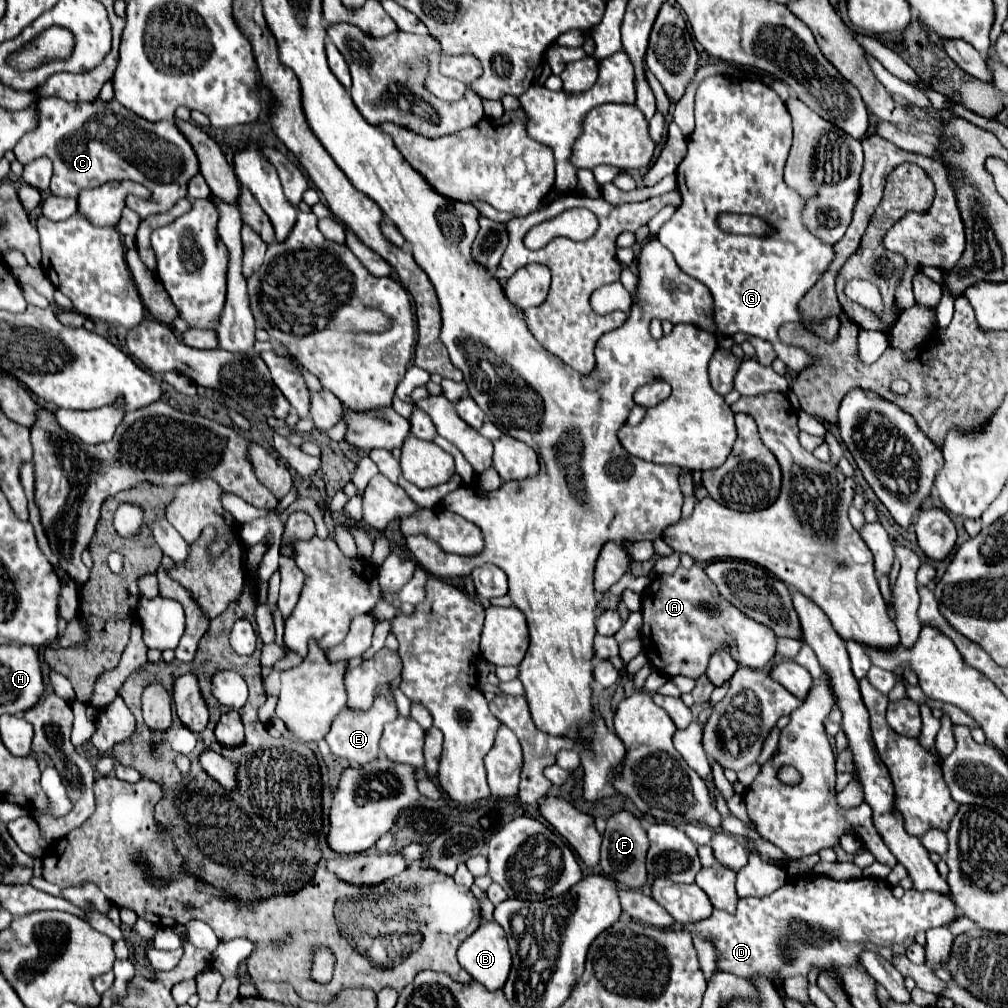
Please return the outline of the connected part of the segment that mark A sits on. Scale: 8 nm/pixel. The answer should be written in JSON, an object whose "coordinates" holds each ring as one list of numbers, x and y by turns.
{"coordinates":[[697,563,691,569,679,567,673,575,655,577,653,583,649,585,649,589,645,589,641,613,643,613,643,631,641,631,643,649,645,649,653,669,663,673,665,677,685,675,685,677,691,677,691,679,699,679,705,673,711,655,715,651,723,649,723,647,729,649,729,655,739,665,753,667,753,669,763,669,775,655,775,643,777,643,775,633,767,625,761,625,757,621,749,619,737,607,733,607,717,591,715,583,707,577,705,569,701,565,697,565]]}

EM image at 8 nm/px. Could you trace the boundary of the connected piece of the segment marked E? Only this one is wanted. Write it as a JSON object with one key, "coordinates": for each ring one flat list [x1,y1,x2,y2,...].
{"coordinates":[[377,695,371,709,367,711,357,711,357,709,347,709,347,707,341,709,339,715,331,723,329,733,325,735,325,741,329,743,333,755,343,757,349,763,363,765,367,761,373,761,373,757,379,757,379,739,381,739,383,725,393,721,397,715,399,715,397,703,385,699,383,695]]}

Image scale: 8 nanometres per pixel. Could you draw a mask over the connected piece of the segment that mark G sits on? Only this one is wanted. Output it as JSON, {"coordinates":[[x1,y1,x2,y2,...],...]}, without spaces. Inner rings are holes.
{"coordinates":[[711,75,711,77,705,77,699,87,697,87,697,93,695,93,695,131,689,135,687,139,687,145,689,145,689,151,685,155,685,159,679,163,677,167,677,189,681,193,681,205,677,207,675,215,659,229,657,233,657,239,673,253,675,257,675,263,679,265,679,269,683,273,687,273,689,277,701,281,703,285,707,285,707,289,711,291,711,297,713,297,713,321,715,321,715,335,717,337,733,337,735,333,747,333,747,335,755,335,755,337,761,337,765,341,769,341,775,351,777,351,777,357,795,373,801,373,803,369,811,367,815,363,815,357,811,353,807,353,803,347,793,347,793,345,785,345,779,341,777,337,777,329,787,323,787,321,799,321,797,317,797,303,803,299,803,295,821,279,821,275,827,271,827,267,831,265,833,257,835,257,835,249,831,243,825,243,821,241,819,237,815,237,813,233,809,233,809,229,803,225,801,221,801,213,803,213,803,207,805,207,805,199,793,191,791,187,787,187,787,183,783,181,783,169,785,169,785,161,787,161,787,155,789,155,789,149,791,149,791,135,793,135,793,127,791,127,791,115,785,107,785,103,781,101,781,97,767,85,759,83,759,81,743,81,743,79,737,79,737,77,731,77,731,75],[721,213,747,213,747,215,755,215,759,219,763,219,769,227,771,227,771,235,765,235,765,237,757,237,757,235,733,235,733,233,727,233,719,227,719,215]]}

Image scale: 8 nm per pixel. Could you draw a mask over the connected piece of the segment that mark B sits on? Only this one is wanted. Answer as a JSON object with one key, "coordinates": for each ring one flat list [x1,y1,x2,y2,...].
{"coordinates":[[485,921,459,945,461,967,487,989,501,989,509,977,511,951,505,931,497,921]]}

